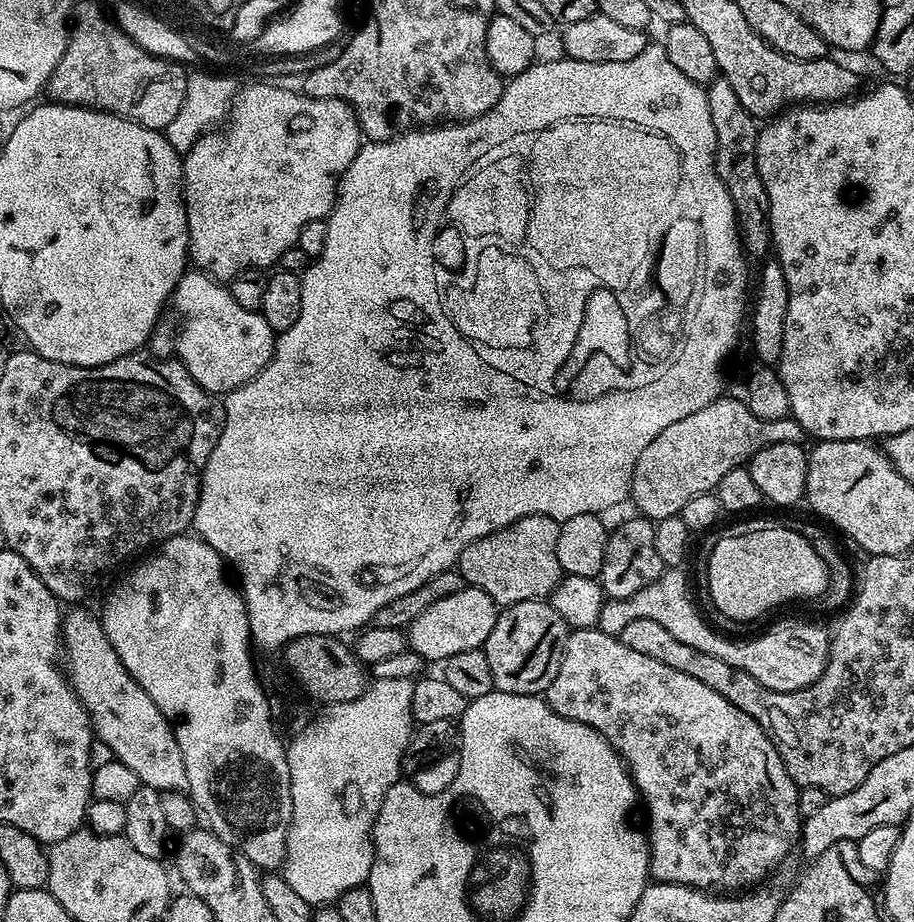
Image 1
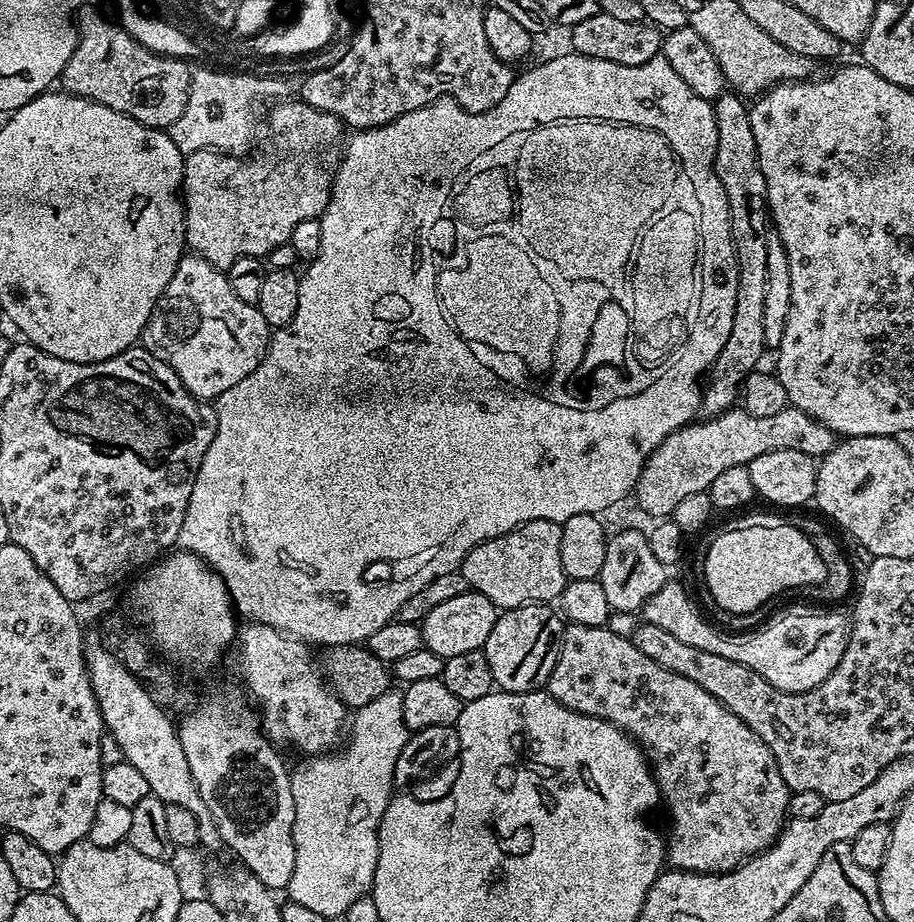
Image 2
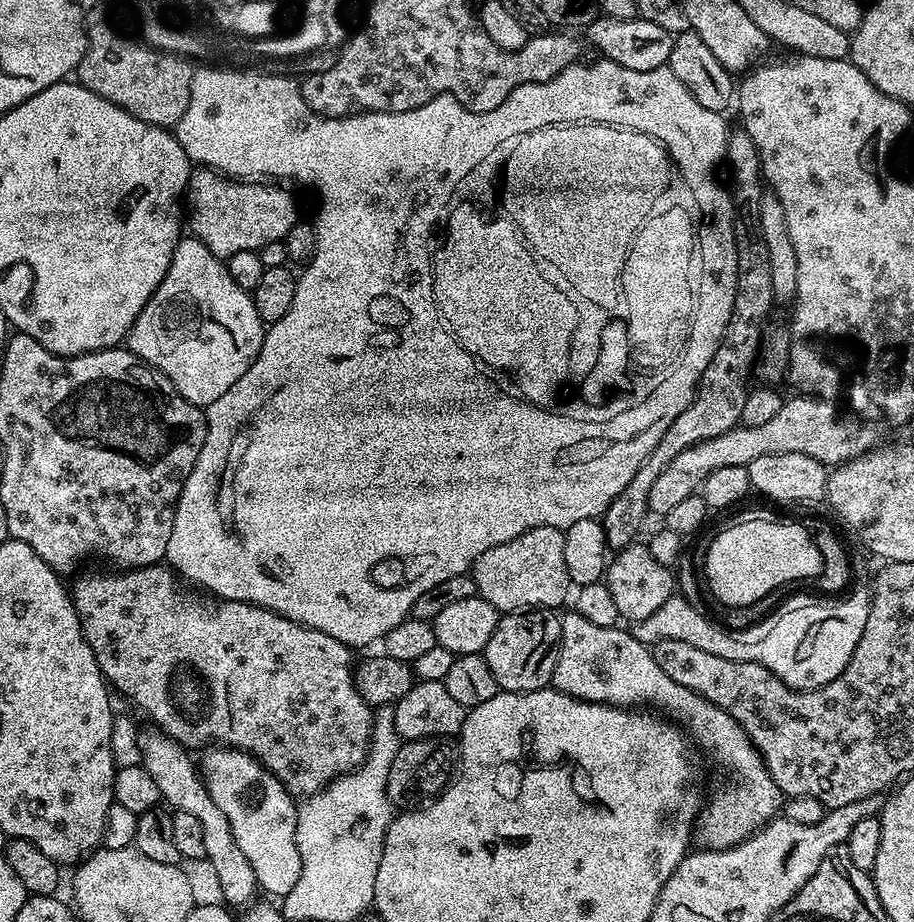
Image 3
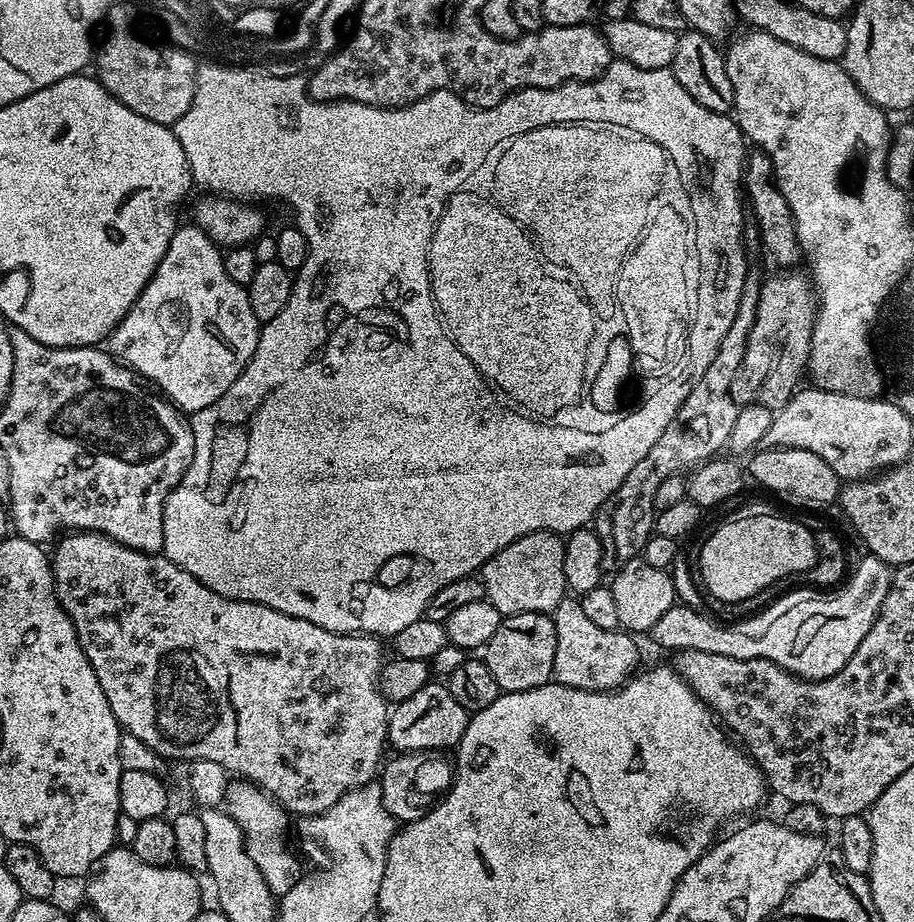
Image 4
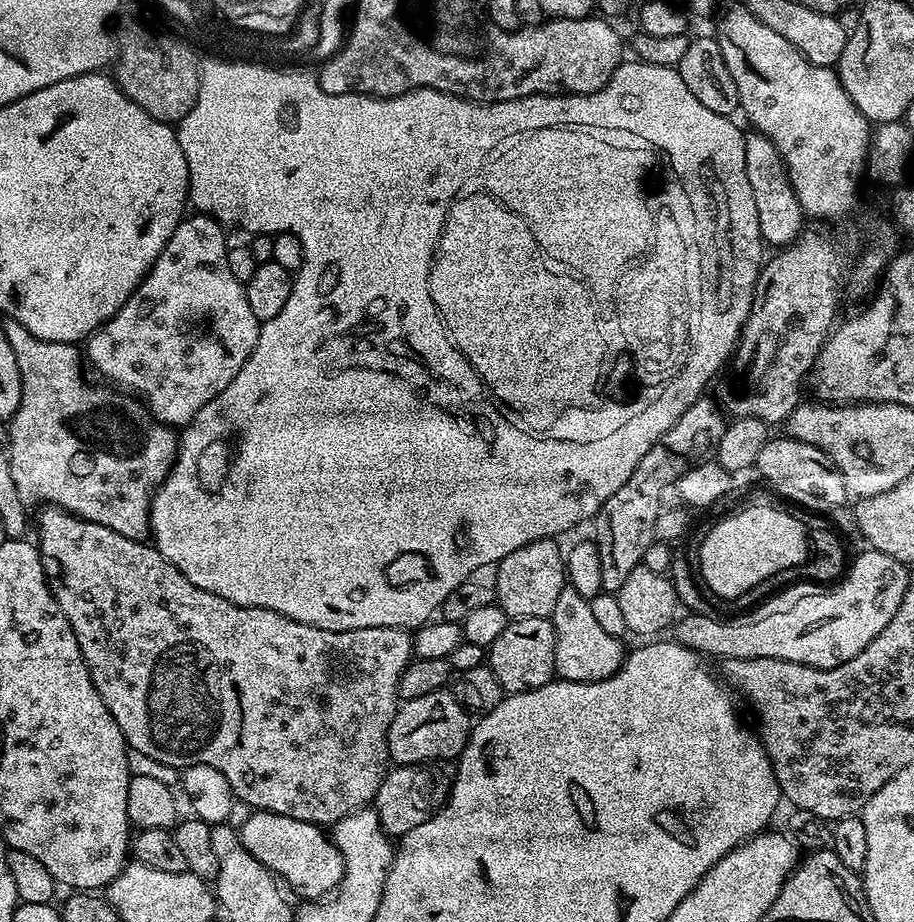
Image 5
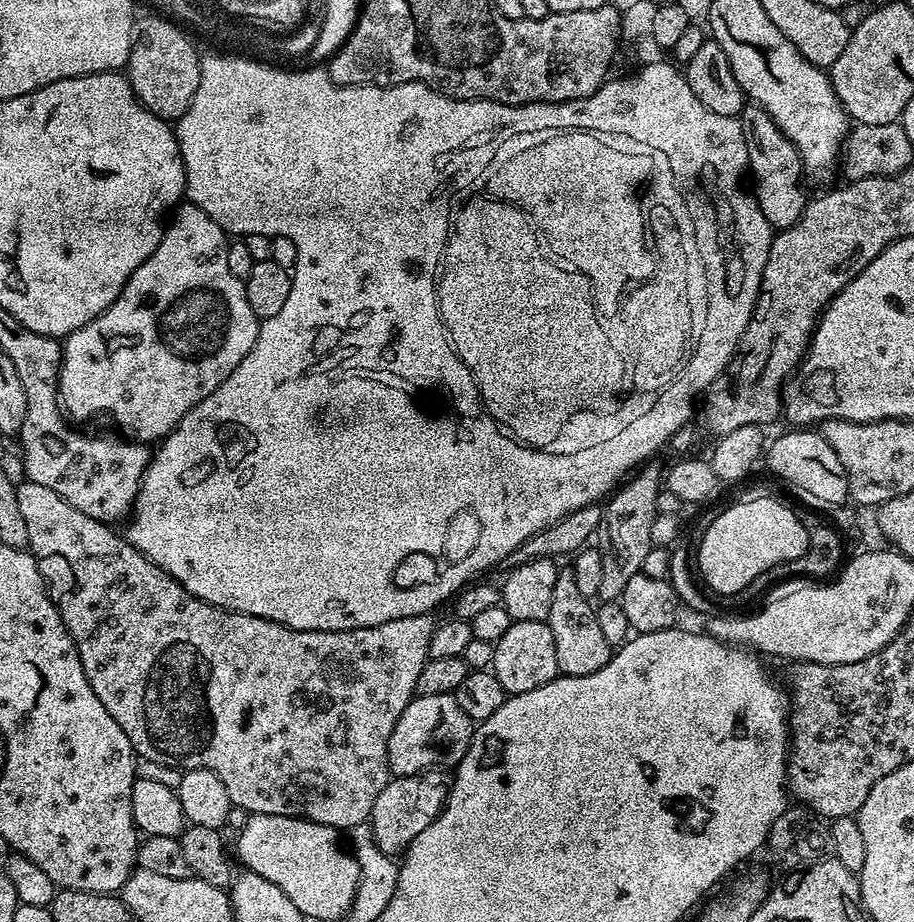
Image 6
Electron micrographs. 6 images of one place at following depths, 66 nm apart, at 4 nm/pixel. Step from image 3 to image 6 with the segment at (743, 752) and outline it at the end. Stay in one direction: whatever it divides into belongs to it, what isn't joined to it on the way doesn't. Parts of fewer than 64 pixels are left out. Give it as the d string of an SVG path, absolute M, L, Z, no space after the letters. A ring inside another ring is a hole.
M560 570L556 573L554 595L546 622L550 626L550 634L554 634L558 666L563 675L594 674L594 670L602 670L602 666L606 666L606 662L614 651L613 645L606 642L606 637L602 635L602 630L598 627L593 601L583 596L578 586L574 586L574 574L570 570Z

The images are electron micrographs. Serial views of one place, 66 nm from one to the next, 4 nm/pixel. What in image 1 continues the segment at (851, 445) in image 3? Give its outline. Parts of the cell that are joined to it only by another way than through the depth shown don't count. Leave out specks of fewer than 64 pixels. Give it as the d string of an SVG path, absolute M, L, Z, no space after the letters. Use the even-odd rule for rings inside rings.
M721 395L702 410L694 410L694 414L686 414L686 418L678 418L678 422L666 426L666 430L638 454L630 500L636 503L635 511L641 517L655 522L679 516L682 506L686 506L690 498L712 492L729 470L745 467L758 450L778 442L805 443L804 427L791 415L773 420L758 418L743 399L736 397L735 400L728 395Z

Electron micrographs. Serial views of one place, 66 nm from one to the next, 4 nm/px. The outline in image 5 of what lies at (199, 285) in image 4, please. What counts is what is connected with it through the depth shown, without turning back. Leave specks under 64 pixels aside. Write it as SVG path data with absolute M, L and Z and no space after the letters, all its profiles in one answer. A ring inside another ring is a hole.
M207 214L190 216L177 224L134 294L86 341L87 363L89 360L105 376L105 381L143 397L153 417L169 426L188 424L206 402L234 382L234 374L242 370L258 342L261 326L250 310L250 302L246 302L244 285L224 266L230 247L229 241L224 241L225 229Z

